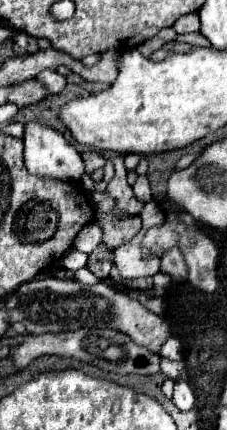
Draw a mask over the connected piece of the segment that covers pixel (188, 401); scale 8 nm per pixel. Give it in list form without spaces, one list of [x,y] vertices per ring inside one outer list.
[[[180,380],[180,382],[174,384],[174,398],[172,398],[172,402],[174,402],[174,404],[178,406],[178,410],[182,410],[182,412],[186,412],[186,410],[190,410],[190,408],[194,406],[196,396],[194,396],[194,390],[188,386],[188,382]]]

